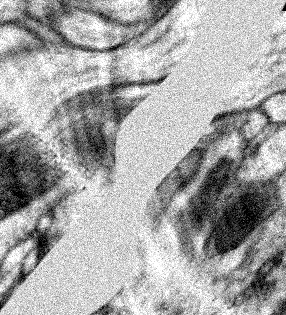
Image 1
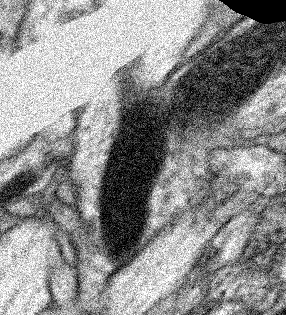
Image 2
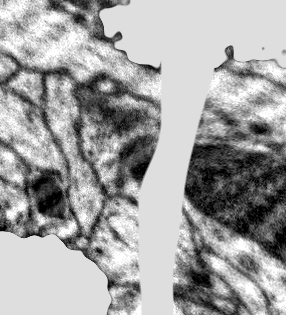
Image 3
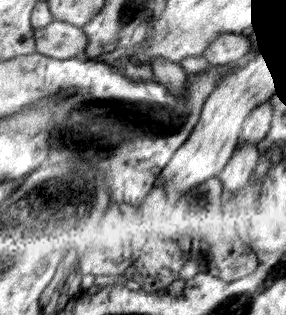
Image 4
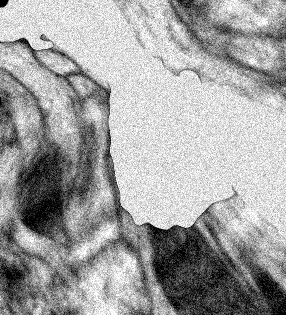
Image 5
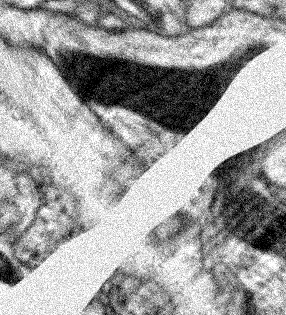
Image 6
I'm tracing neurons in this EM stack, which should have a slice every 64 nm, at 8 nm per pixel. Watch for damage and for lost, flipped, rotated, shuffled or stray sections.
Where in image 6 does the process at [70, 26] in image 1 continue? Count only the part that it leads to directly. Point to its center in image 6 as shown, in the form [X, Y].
[212, 3]

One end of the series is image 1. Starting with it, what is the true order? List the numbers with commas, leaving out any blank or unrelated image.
1, 5, 3, 4, 2, 6

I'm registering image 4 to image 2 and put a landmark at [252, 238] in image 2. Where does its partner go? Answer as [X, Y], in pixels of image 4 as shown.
[164, 248]

